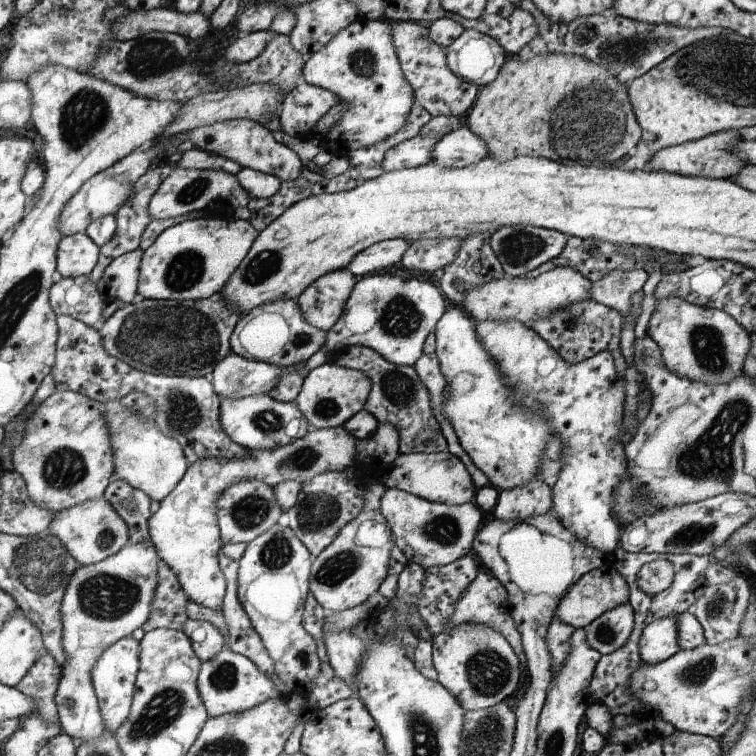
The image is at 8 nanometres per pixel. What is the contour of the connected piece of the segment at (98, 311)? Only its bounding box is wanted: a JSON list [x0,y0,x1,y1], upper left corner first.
[50,276,107,330]

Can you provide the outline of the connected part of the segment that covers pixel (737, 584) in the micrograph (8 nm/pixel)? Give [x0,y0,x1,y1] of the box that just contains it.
[690,574,754,645]

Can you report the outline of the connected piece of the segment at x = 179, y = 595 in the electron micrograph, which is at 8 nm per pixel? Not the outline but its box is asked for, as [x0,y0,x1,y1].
[142,561,190,633]

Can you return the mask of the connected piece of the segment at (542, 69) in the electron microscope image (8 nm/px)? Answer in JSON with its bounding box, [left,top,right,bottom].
[464,54,643,168]

